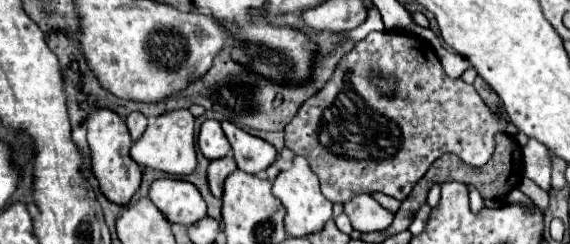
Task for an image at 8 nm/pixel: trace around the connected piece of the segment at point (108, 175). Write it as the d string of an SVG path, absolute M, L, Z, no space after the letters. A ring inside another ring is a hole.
M96 109L92 115L88 115L86 121L88 127L88 145L90 145L90 161L92 161L92 173L98 179L100 191L106 199L112 203L124 207L130 203L132 195L140 189L142 183L142 167L132 161L130 147L132 137L128 133L128 127L124 125L124 119L112 113L110 109Z

